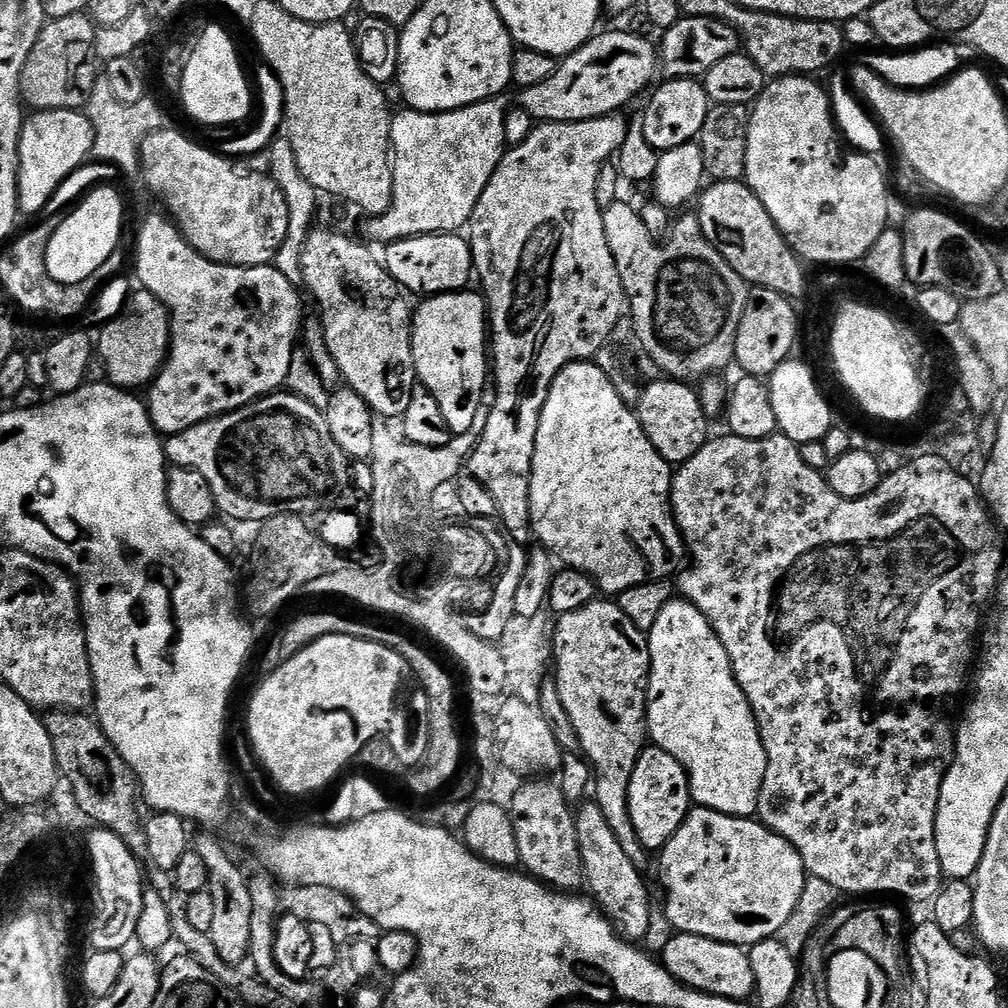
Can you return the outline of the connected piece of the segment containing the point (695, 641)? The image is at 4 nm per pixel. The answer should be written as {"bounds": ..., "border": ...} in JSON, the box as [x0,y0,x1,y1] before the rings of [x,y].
{"bounds":[646,598,768,817],"border":[[[673,598],[662,609],[662,614],[658,614],[654,626],[646,635],[650,650],[648,734],[651,743],[666,750],[666,754],[678,758],[688,775],[693,805],[727,816],[755,817],[768,759],[762,746],[756,716],[742,686],[738,686],[730,654],[726,654],[726,646],[722,646],[718,634],[702,610],[683,598]]]}

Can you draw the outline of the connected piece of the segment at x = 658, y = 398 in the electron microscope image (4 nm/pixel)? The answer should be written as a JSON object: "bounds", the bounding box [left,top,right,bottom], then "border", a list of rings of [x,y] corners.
{"bounds":[636,378,710,466],"border":[[[671,378],[659,379],[643,387],[636,413],[654,448],[669,464],[679,466],[692,458],[708,442],[710,420],[702,410],[697,391],[689,383]]]}

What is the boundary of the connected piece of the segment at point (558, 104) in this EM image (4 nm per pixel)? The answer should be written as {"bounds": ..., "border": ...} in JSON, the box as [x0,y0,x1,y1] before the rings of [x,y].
{"bounds":[519,32,658,124],"border":[[[604,32],[593,35],[578,50],[571,52],[557,63],[554,74],[546,78],[538,86],[530,86],[519,93],[519,107],[527,110],[532,115],[533,121],[546,124],[569,124],[593,120],[599,116],[611,116],[619,113],[648,83],[652,75],[658,72],[658,48],[649,37],[636,36],[633,32]]]}

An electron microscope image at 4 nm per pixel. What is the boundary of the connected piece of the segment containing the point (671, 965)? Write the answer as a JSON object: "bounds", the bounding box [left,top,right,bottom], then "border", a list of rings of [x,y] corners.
{"bounds":[662,932,756,1002],"border":[[[689,932],[672,934],[664,944],[662,963],[671,976],[678,978],[678,982],[682,982],[687,988],[711,996],[744,1002],[747,1001],[747,996],[751,997],[756,990],[750,958],[747,951],[738,944],[727,944],[721,940],[695,936]]]}

